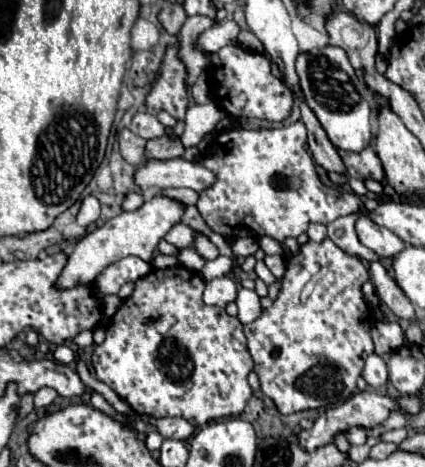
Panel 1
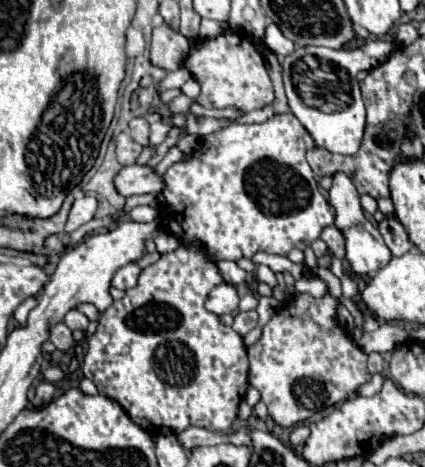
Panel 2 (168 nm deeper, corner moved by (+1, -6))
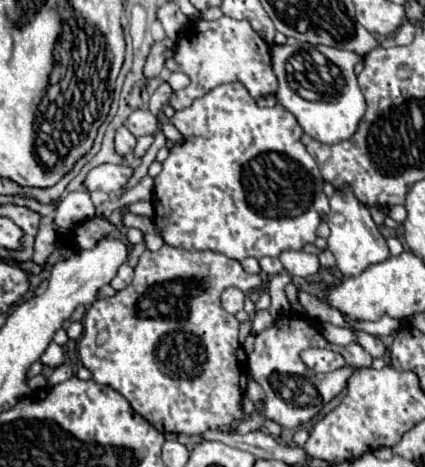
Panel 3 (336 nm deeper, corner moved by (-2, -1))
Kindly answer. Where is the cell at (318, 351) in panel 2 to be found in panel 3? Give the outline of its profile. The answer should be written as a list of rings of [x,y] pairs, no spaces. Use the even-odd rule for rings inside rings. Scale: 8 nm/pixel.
[[[299,317],[295,321],[295,325],[297,323],[299,323],[299,327],[291,327],[289,321],[279,319],[273,327],[265,329],[263,333],[257,335],[255,349],[253,349],[253,353],[249,353],[251,377],[265,391],[265,415],[269,419],[273,419],[275,423],[279,423],[281,427],[287,427],[287,429],[297,429],[303,423],[307,423],[309,419],[313,419],[323,409],[325,403],[329,403],[335,395],[339,395],[347,387],[349,377],[357,369],[367,369],[367,367],[371,367],[371,361],[373,361],[371,355],[359,343],[337,347],[337,345],[331,345],[323,337],[317,323],[313,323],[309,319],[303,319],[303,317]],[[309,347],[331,349],[331,351],[341,353],[345,357],[345,367],[341,367],[333,373],[315,373],[315,371],[311,371],[299,359],[299,353],[309,349]]]

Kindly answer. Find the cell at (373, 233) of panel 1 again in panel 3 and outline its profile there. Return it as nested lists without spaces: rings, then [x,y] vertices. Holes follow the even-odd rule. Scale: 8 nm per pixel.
[[[343,185],[333,193],[333,197],[331,197],[331,213],[329,213],[327,223],[329,223],[329,229],[331,229],[327,249],[335,255],[337,265],[339,265],[339,269],[341,269],[341,273],[345,277],[359,275],[369,265],[381,263],[381,261],[385,261],[389,257],[389,247],[385,243],[385,237],[381,235],[379,227],[373,223],[367,205],[363,205],[355,197],[351,185]]]

